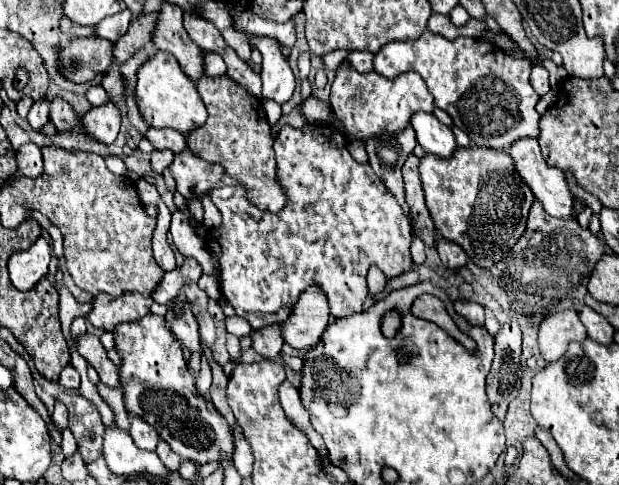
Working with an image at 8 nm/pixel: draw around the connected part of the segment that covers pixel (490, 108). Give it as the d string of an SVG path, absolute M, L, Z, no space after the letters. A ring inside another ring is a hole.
M425 28L421 38L389 42L375 54L375 72L381 76L395 78L409 70L421 74L429 92L435 98L435 106L445 110L453 118L453 124L457 128L461 128L475 146L507 150L507 146L511 146L511 142L515 142L519 138L537 138L539 136L539 114L535 110L539 96L535 94L535 90L529 84L531 62L527 58L509 56L485 38L447 40L441 34L433 34L429 28Z

